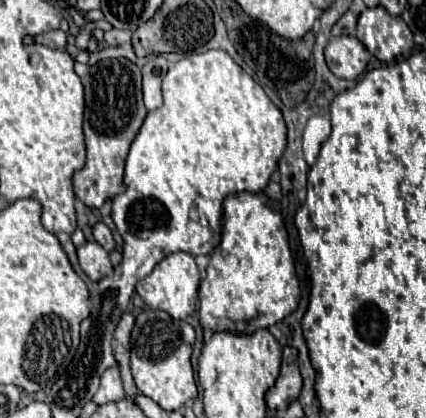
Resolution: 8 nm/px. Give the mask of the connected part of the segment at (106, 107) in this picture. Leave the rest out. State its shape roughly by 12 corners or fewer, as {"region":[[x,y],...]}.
{"region":[[107,59],[85,81],[87,161],[75,197],[99,209],[123,185],[141,129],[141,71]]}

